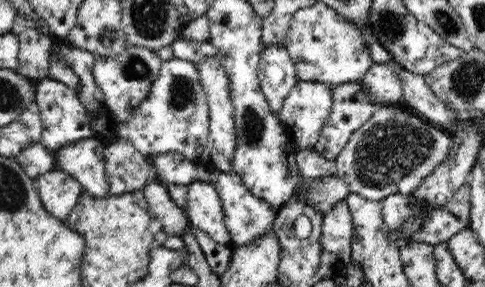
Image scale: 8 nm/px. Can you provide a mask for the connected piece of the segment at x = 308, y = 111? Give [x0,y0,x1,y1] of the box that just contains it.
[279,80,332,149]

